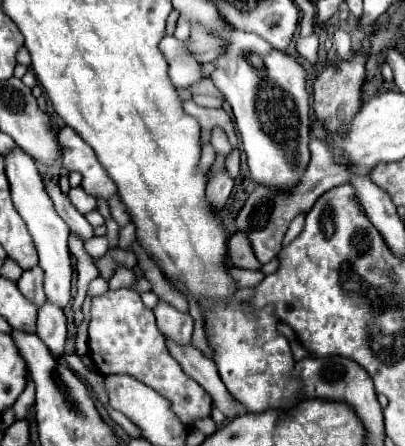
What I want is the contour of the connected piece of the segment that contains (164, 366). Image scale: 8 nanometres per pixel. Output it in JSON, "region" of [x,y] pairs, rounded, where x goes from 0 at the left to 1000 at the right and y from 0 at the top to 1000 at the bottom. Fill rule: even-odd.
{"region":[[[291,648],[232,664],[225,684],[225,697],[230,695],[237,695],[237,706],[227,706],[222,720],[217,778],[222,805],[237,818],[242,836],[311,836],[360,859],[420,899],[425,922],[459,957],[474,957],[474,948],[489,939],[519,935],[523,890],[514,890],[514,881],[504,881],[504,872],[449,832],[444,814],[430,800],[420,800],[410,765],[385,733],[380,702],[356,688],[336,652]]]}

